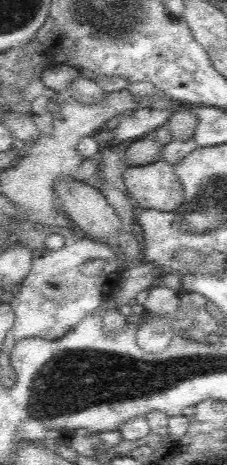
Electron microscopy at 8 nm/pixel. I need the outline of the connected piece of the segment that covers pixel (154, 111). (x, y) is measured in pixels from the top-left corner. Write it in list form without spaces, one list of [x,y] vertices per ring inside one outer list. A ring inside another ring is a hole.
[[[161,106],[138,107],[132,115],[125,116],[112,131],[113,142],[140,139],[145,134],[155,132],[170,117],[169,110]]]

